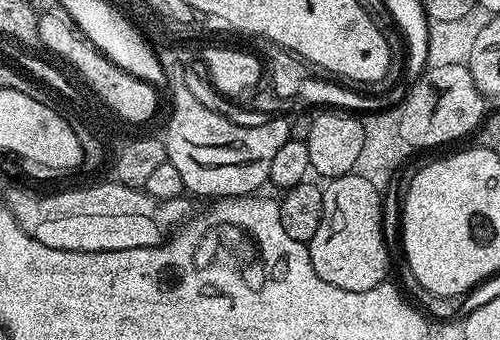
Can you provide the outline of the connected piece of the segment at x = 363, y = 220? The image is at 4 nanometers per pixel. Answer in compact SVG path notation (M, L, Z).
M360 173L340 175L328 180L323 190L323 221L315 229L315 237L307 244L311 265L323 281L339 285L355 293L375 289L386 282L389 271L389 247L381 228L382 192Z

